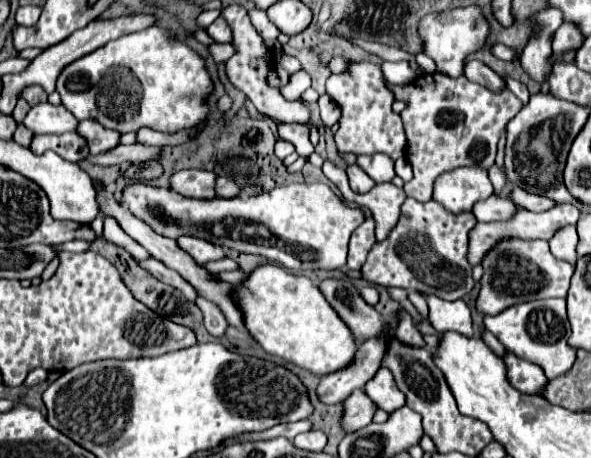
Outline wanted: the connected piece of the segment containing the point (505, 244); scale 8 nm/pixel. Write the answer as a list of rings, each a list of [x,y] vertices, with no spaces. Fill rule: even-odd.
[[[500,239],[482,259],[484,275],[480,279],[480,293],[476,299],[476,311],[482,315],[498,315],[500,311],[534,299],[548,299],[548,297],[566,297],[570,287],[570,277],[574,273],[572,265],[556,259],[550,249],[548,241],[544,239]],[[530,265],[536,265],[546,281],[530,281]]]

